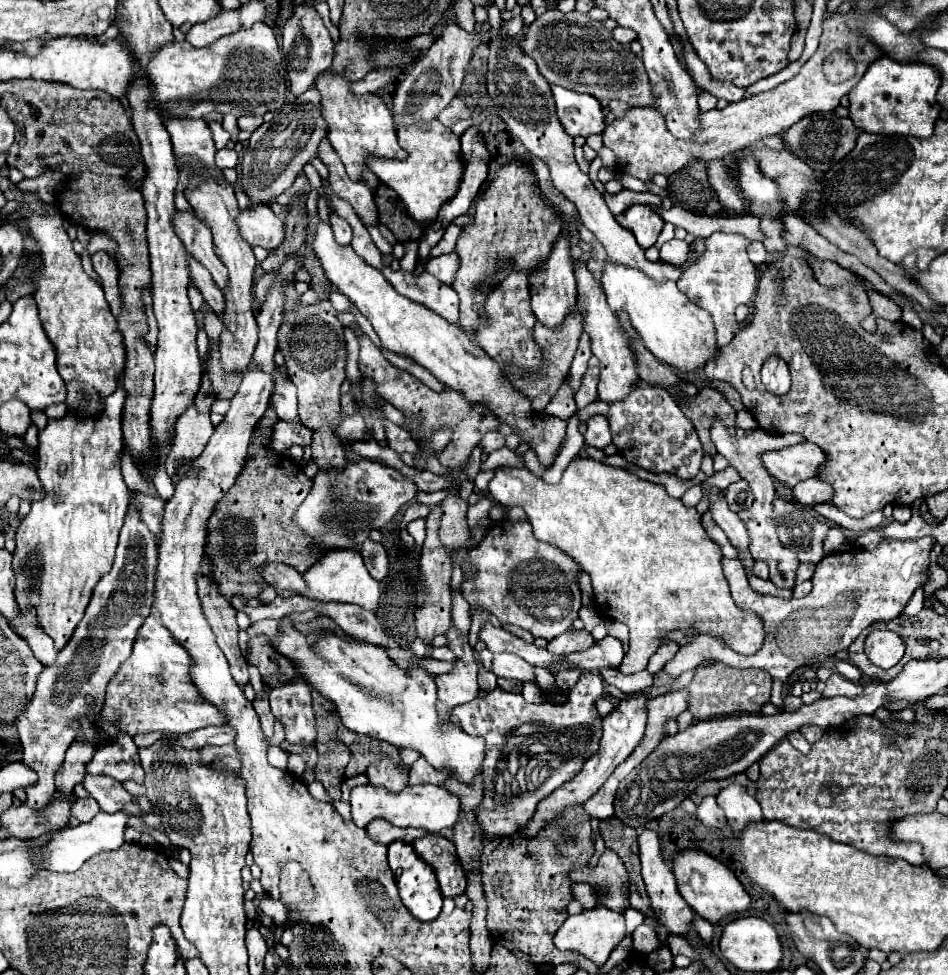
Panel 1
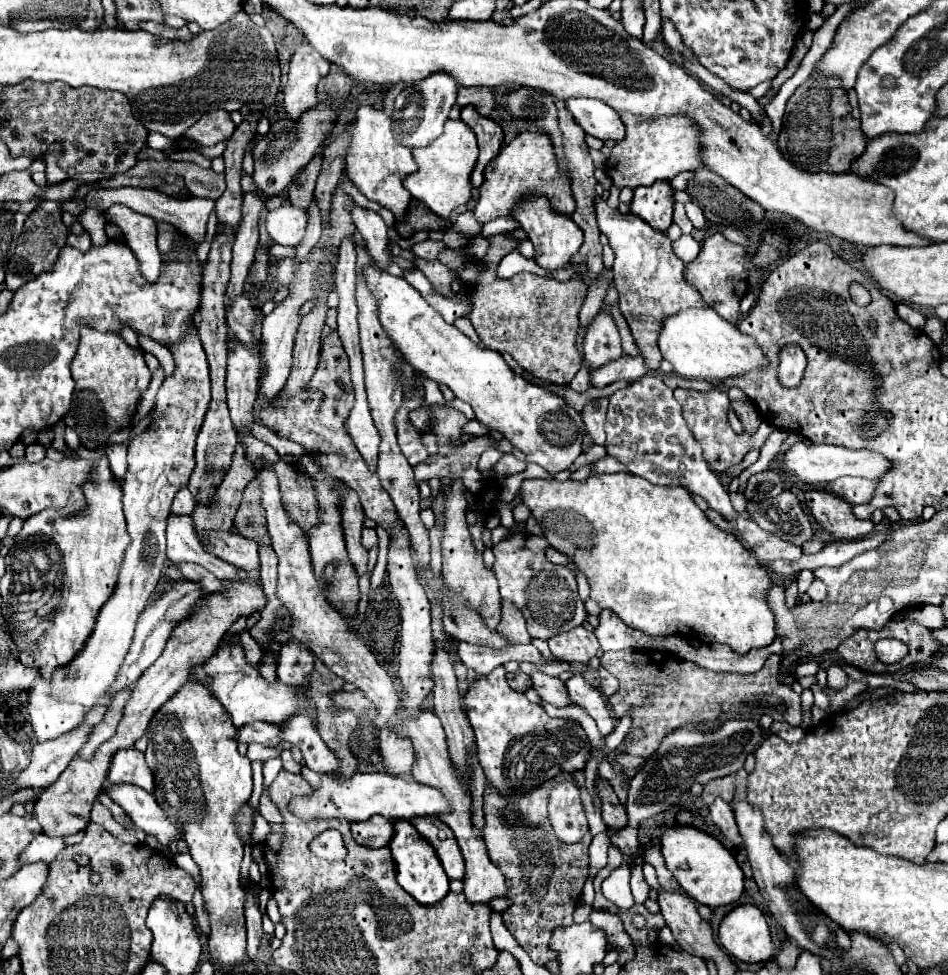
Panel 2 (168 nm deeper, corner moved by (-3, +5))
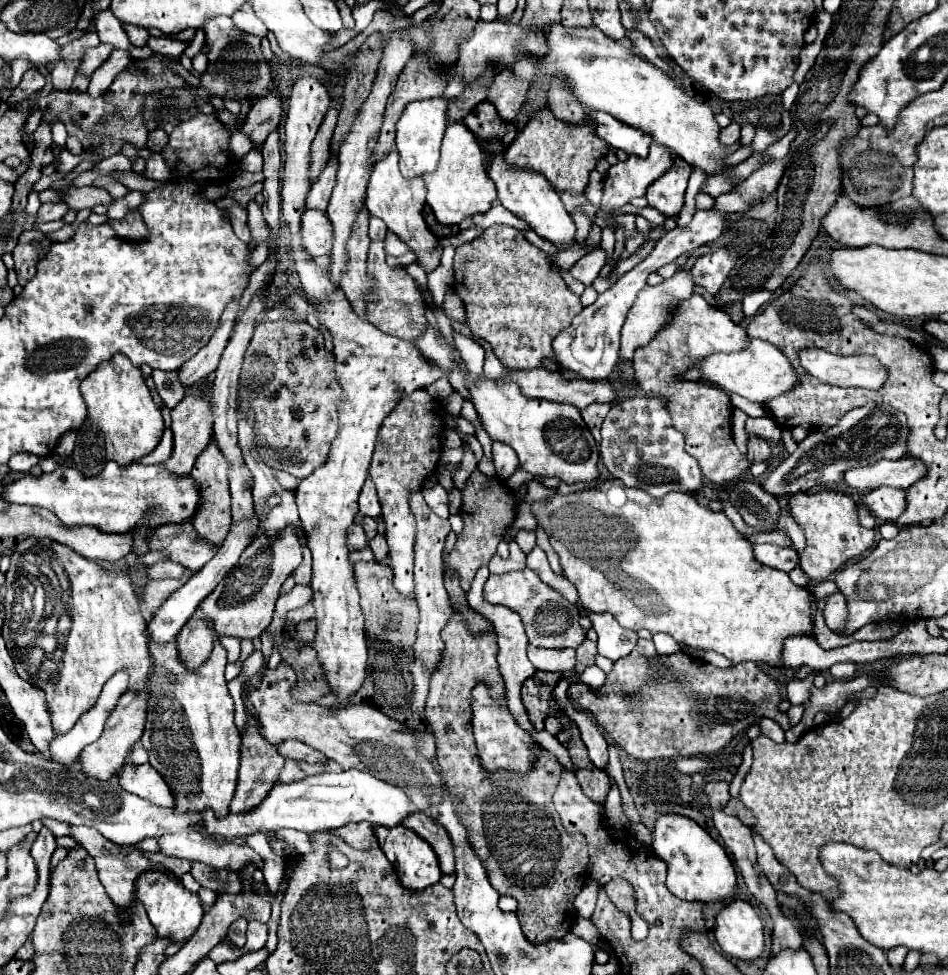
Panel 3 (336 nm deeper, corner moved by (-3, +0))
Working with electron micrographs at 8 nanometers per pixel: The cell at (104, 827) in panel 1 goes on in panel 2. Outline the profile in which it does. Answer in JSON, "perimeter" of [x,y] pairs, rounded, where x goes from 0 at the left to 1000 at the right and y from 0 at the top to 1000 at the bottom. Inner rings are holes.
{"perimeter":[[[47,855],[37,857],[37,862],[28,868],[28,872],[22,878],[22,886],[31,886],[31,884],[50,884],[54,886],[58,882],[58,878],[69,870],[66,859],[50,859]]]}

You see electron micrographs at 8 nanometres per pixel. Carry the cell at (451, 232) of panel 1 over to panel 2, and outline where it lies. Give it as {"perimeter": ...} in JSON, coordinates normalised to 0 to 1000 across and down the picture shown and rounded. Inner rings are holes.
{"perimeter":[[[448,246],[448,248],[440,248],[434,252],[434,258],[442,265],[448,265],[448,267],[459,267],[463,256],[467,256],[469,250],[467,248],[459,248],[459,246]]]}

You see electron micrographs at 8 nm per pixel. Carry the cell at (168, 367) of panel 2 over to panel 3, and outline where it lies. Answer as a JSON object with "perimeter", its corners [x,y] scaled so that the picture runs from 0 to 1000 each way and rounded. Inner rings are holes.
{"perimeter":[[[161,378],[161,391],[166,395],[166,401],[170,405],[170,409],[174,411],[174,415],[180,419],[185,413],[189,413],[189,409],[193,409],[195,397],[189,391],[189,383],[187,381],[168,381]]]}

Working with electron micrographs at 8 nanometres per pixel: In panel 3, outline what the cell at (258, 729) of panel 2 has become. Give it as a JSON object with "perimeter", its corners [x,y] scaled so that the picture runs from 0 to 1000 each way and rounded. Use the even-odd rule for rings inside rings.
{"perimeter":[[[299,760],[299,762],[290,764],[290,766],[292,766],[294,774],[299,774],[301,778],[322,778],[324,783],[334,783],[336,778],[345,781],[343,774],[339,774],[336,770],[324,766],[324,764],[318,762],[318,760]]]}

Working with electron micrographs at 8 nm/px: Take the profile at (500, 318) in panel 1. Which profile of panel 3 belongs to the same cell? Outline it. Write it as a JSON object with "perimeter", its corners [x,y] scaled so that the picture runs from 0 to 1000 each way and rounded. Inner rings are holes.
{"perimeter":[[[520,231],[501,247],[480,255],[478,276],[478,298],[491,313],[493,335],[520,356],[531,374],[558,381],[573,376],[573,368],[588,372],[583,348],[602,333],[604,325],[615,319],[615,313],[611,303],[581,278],[581,270],[571,255],[562,253],[545,235]]]}

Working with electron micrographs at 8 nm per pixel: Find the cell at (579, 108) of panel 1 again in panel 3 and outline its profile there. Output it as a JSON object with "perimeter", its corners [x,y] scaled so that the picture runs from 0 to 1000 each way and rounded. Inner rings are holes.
{"perimeter":[[[619,114],[619,124],[626,126],[628,136],[642,147],[649,153],[655,153],[664,159],[682,159],[687,141],[678,138],[676,134],[670,134],[668,130],[661,130],[659,126],[653,126],[651,122],[645,122],[645,118],[634,114]]]}

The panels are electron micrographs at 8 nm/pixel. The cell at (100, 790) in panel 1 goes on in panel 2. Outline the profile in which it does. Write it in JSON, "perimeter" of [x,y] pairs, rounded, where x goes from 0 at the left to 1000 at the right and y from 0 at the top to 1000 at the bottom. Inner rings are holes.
{"perimeter":[[[117,804],[113,806],[113,814],[138,837],[142,847],[166,859],[172,870],[193,859],[193,851],[189,851],[189,847],[182,847],[182,843],[172,835],[164,818],[151,808],[138,804]]]}

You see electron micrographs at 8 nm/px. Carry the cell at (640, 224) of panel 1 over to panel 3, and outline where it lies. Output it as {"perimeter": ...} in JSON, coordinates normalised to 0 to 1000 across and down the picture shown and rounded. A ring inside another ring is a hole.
{"perimeter":[[[712,159],[712,171],[682,194],[680,202],[685,212],[697,216],[701,223],[714,223],[720,212],[720,200],[727,179],[729,171],[725,171],[725,167],[720,167],[720,163]]]}

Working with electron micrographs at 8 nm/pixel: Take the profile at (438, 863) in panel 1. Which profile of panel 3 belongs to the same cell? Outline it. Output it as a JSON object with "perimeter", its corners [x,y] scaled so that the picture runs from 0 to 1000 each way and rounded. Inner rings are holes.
{"perimeter":[[[438,832],[438,836],[431,836],[425,846],[434,852],[438,852],[442,858],[446,858],[457,873],[461,875],[463,881],[463,889],[469,897],[478,897],[480,895],[480,873],[478,873],[478,865],[476,858],[472,856],[469,848],[463,848],[463,844],[459,844],[459,840],[450,838],[444,832]]]}

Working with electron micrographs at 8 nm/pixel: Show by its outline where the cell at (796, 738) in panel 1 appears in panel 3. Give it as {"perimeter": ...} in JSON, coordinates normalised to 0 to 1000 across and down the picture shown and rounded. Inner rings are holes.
{"perimeter":[[[803,737],[801,739],[801,746],[803,746],[803,752],[811,758],[815,758],[818,762],[826,762],[828,760],[828,754],[826,754],[826,748],[818,742],[818,739],[811,739],[811,737]]]}

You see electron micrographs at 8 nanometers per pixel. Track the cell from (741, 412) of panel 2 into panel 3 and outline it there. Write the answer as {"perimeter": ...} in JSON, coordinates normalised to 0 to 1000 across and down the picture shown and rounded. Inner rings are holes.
{"perimeter":[[[790,446],[788,452],[788,469],[792,475],[801,475],[801,473],[809,473],[813,467],[813,461],[809,456],[807,450],[799,448],[799,446]]]}

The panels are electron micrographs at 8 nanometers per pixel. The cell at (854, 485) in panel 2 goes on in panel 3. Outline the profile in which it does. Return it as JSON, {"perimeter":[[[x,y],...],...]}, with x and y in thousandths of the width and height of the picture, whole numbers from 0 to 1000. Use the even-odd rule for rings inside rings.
{"perimeter":[[[927,499],[912,508],[908,508],[908,516],[927,532],[927,534],[944,534],[953,526],[953,502]]]}

